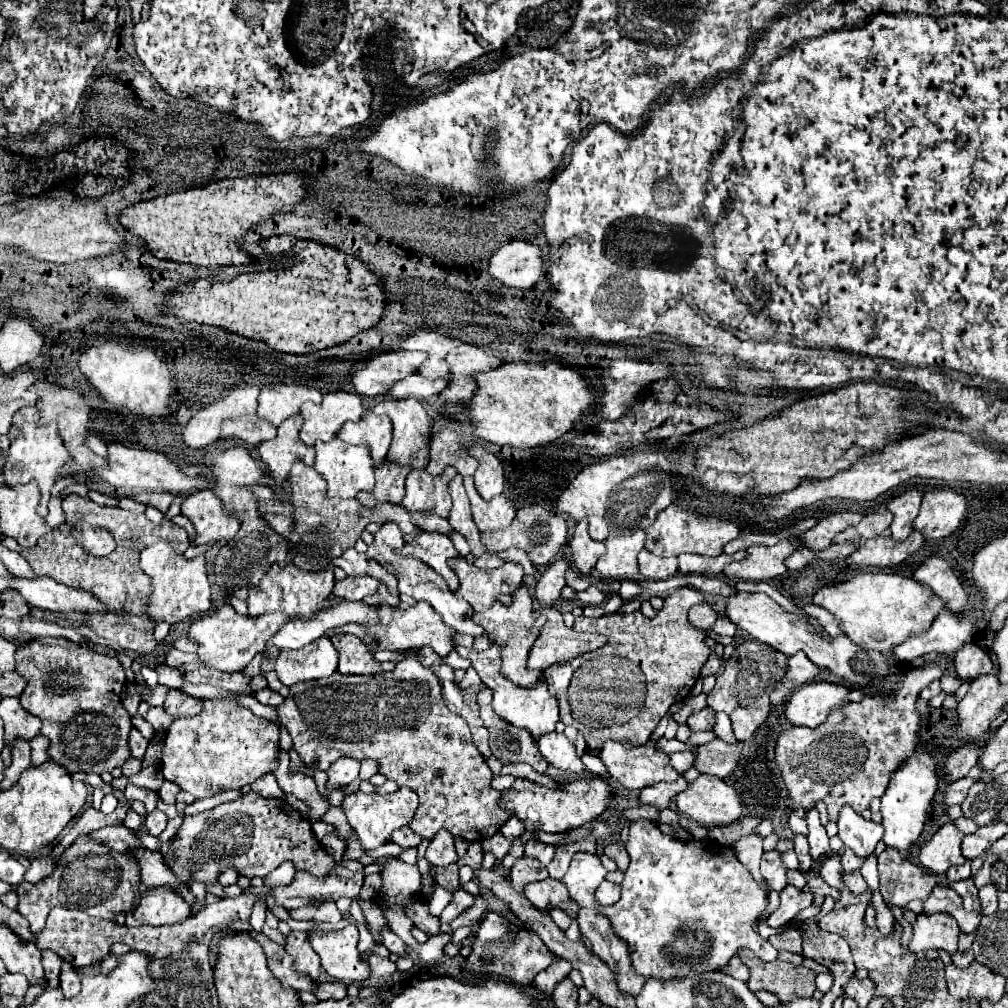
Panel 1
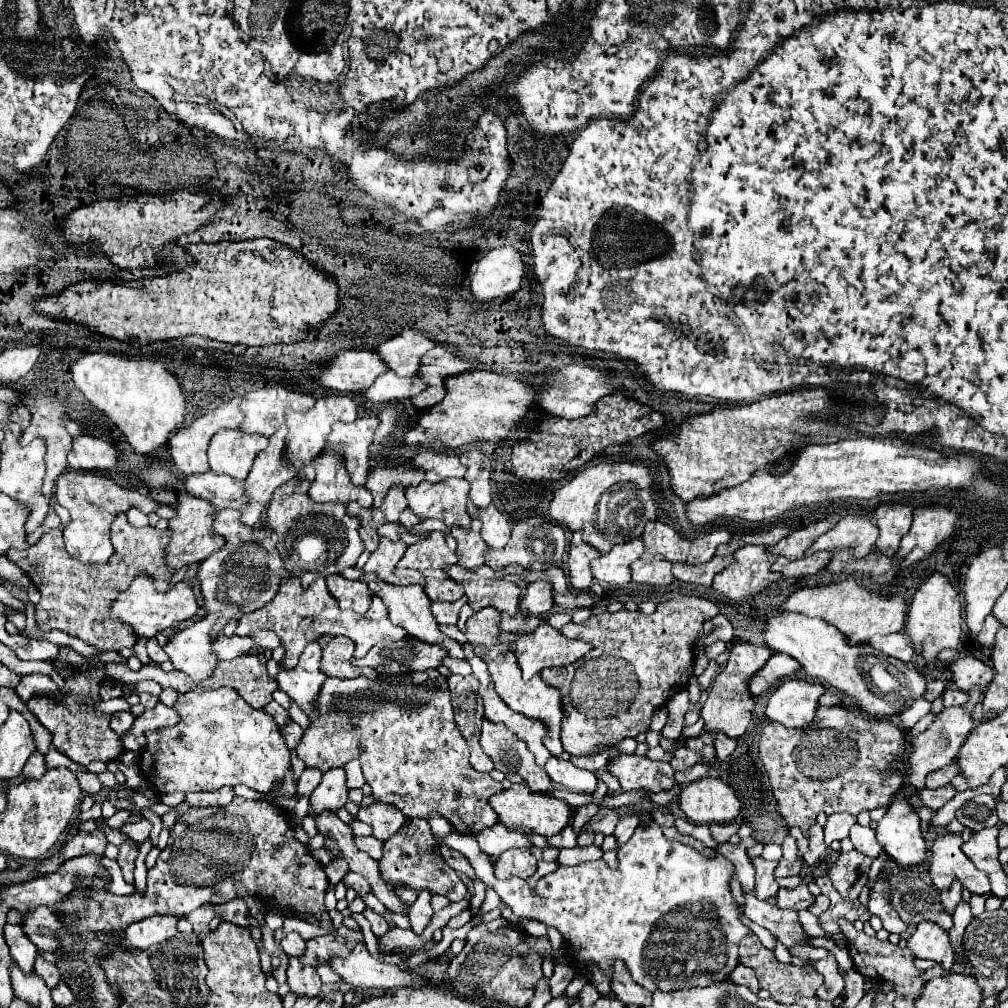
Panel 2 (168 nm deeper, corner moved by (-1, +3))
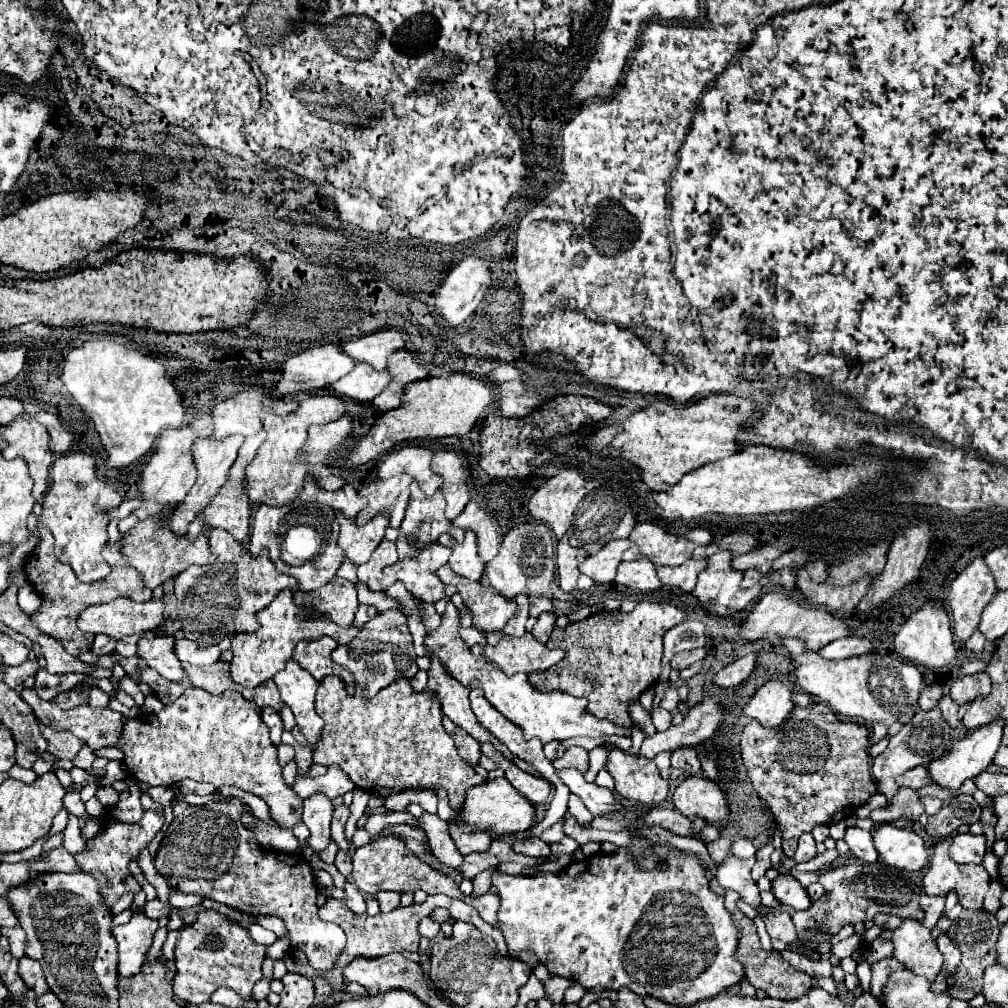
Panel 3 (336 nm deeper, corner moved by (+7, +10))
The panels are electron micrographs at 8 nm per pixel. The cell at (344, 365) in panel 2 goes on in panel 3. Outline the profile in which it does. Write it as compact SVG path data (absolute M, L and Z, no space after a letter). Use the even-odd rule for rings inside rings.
M323 344L323 346L303 350L283 362L283 366L281 366L283 378L277 382L277 392L287 396L287 394L303 392L303 390L321 390L325 386L331 386L345 374L349 374L355 368L355 364L357 364L357 360L353 362L353 358L347 356L339 344Z

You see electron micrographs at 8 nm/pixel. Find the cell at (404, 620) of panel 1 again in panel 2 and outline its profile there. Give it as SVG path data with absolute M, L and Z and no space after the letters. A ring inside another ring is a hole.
M295 577L281 583L275 599L269 605L265 605L263 609L259 609L255 613L247 613L239 619L235 635L247 637L249 633L253 633L257 629L273 629L277 633L277 637L281 637L281 647L285 649L285 657L279 665L283 669L293 669L299 661L299 655L307 647L307 643L317 641L323 633L349 637L355 643L355 657L365 657L367 651L381 641L391 643L391 641L407 639L405 629L393 625L389 619L369 621L369 619L357 616L351 610L341 611L337 605L337 599L333 599L329 595L329 591L325 587L325 579L315 579L315 583L307 591L301 587L299 579L295 579Z

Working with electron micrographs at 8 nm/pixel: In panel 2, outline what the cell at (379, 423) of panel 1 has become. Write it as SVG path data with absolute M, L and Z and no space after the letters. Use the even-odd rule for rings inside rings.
M361 417L351 423L335 423L327 437L329 449L343 457L353 485L365 485L367 481L369 445L373 443L377 425L377 417Z

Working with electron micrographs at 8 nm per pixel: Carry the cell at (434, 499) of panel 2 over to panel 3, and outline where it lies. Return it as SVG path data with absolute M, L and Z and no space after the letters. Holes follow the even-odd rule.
M411 482L411 498L397 538L399 558L417 554L417 550L435 542L443 532L451 534L457 542L463 540L463 530L445 518L443 490L439 488L431 498L427 498L421 488Z

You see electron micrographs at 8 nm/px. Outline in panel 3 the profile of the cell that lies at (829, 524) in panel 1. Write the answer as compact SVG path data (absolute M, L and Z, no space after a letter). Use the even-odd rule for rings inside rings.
M765 544L761 548L755 548L747 554L735 556L733 558L733 568L735 570L749 570L749 568L759 568L763 574L767 574L771 570L771 564L775 558L779 558L783 554L783 550L775 544Z

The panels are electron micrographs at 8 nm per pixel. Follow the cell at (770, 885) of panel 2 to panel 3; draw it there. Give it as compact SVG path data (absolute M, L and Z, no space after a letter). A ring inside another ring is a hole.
M729 856L719 864L717 870L717 880L723 888L727 890L735 890L741 900L745 900L747 904L751 904L753 908L761 906L761 898L759 898L759 888L757 882L753 882L751 878L751 870L753 870L755 858L735 858Z

